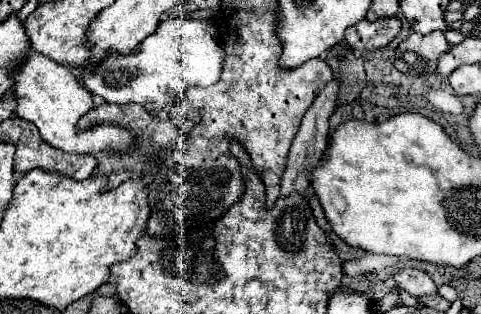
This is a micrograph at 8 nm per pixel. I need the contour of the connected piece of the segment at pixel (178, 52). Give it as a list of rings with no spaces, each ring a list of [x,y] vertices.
[[[175,18],[165,20],[131,54],[111,54],[97,68],[83,70],[83,86],[111,104],[139,104],[157,116],[169,102],[193,86],[211,86],[219,80],[225,50],[213,22]]]

